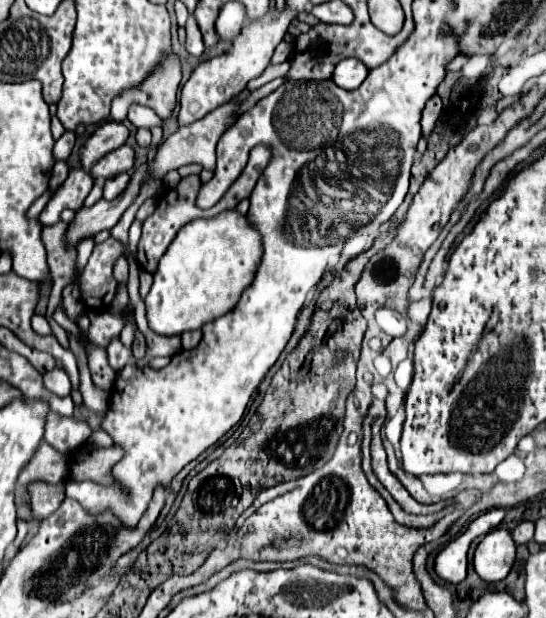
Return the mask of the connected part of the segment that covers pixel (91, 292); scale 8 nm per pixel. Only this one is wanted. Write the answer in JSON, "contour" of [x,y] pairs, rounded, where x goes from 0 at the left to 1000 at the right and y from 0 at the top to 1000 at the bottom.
{"contour":[[[198,385],[187,395],[172,398],[172,408],[147,447],[150,485],[168,502],[201,498],[216,456],[205,447],[209,424],[227,411],[227,395],[212,385]]]}

